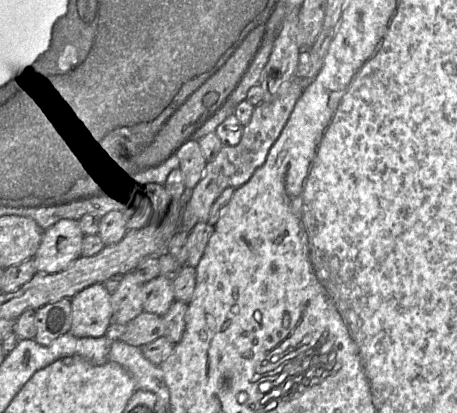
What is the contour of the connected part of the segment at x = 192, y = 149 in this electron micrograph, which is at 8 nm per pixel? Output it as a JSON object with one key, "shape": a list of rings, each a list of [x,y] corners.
{"shape":[[[192,139],[184,144],[175,154],[179,159],[179,168],[183,174],[183,180],[188,194],[188,191],[191,191],[202,179],[207,161],[203,156],[198,141],[194,141]]]}

